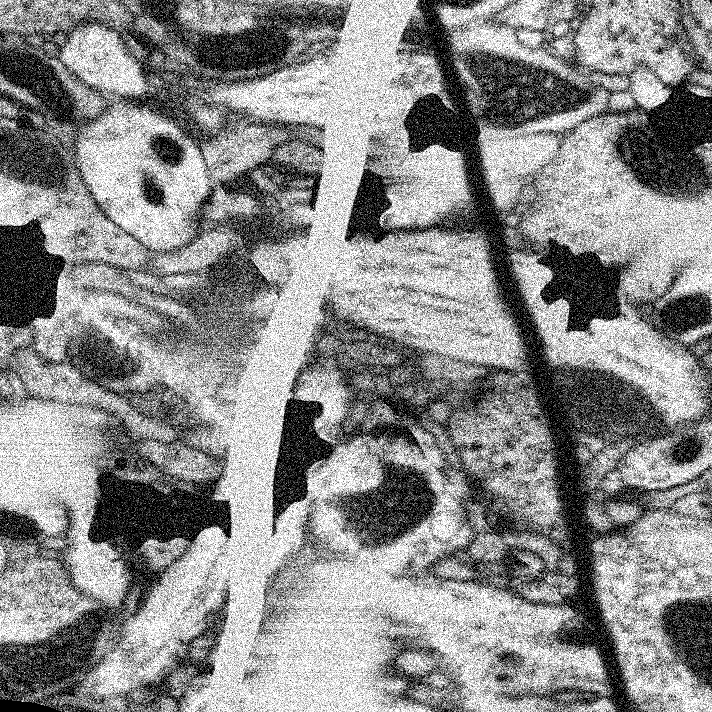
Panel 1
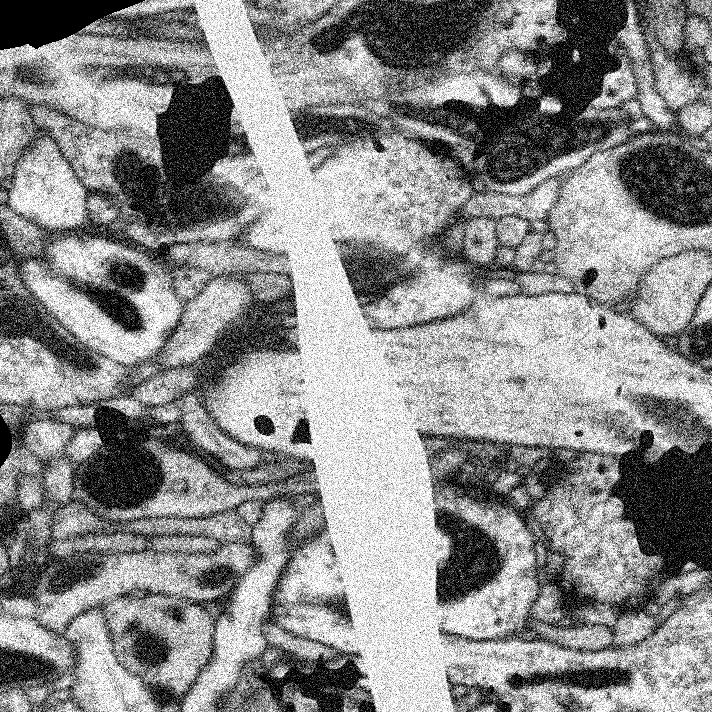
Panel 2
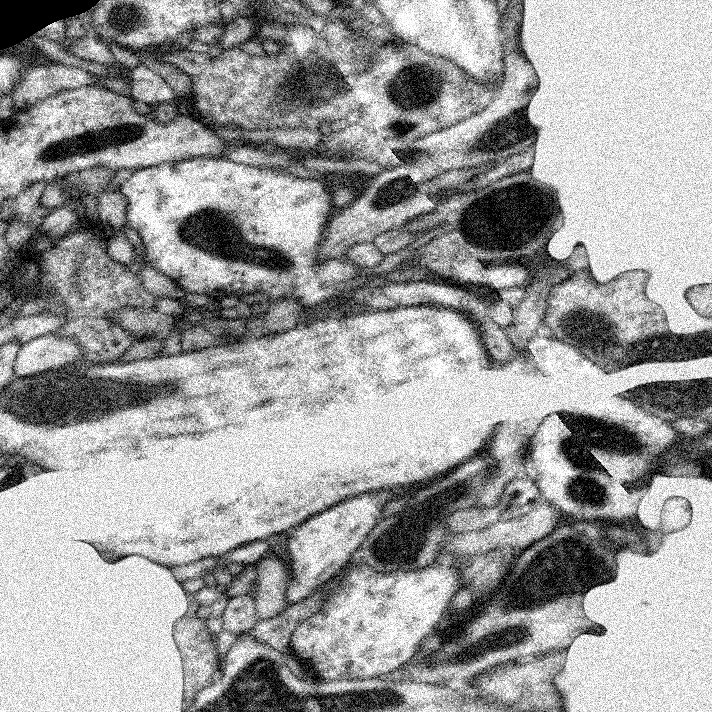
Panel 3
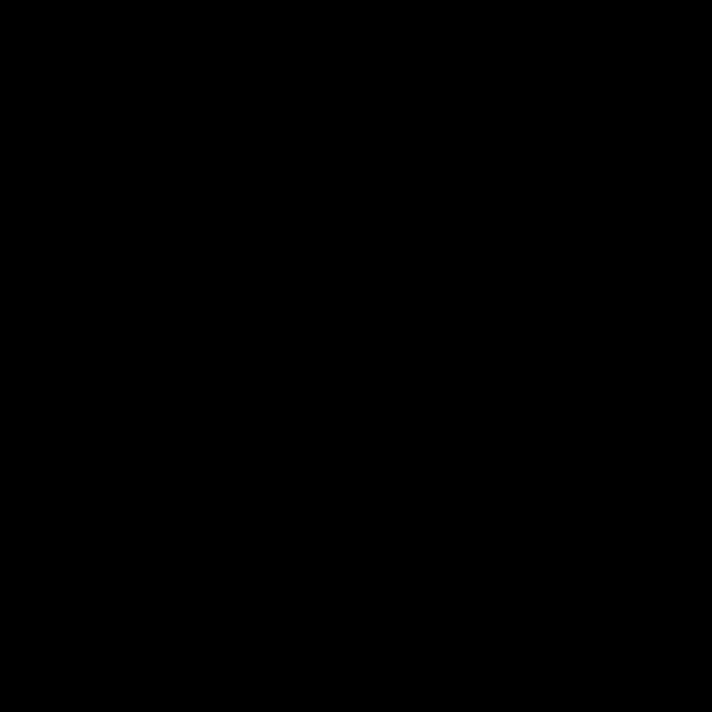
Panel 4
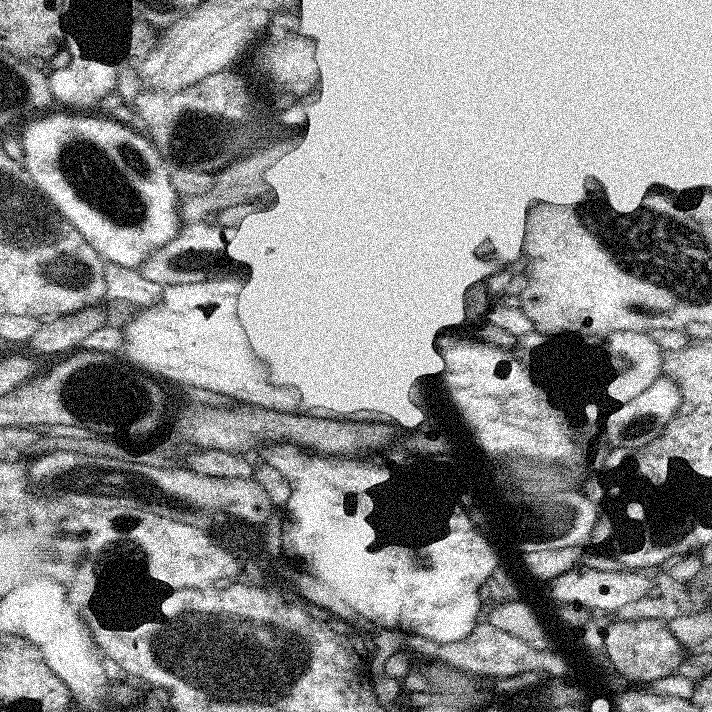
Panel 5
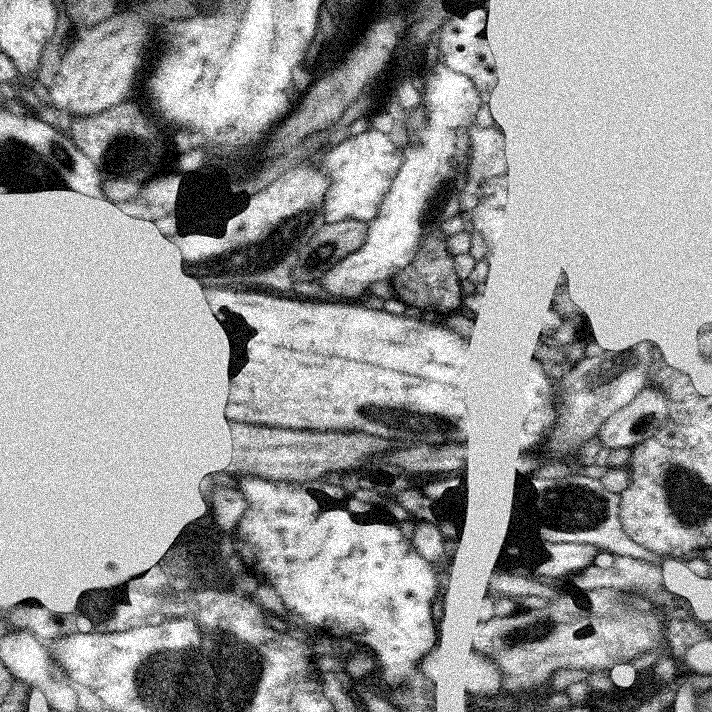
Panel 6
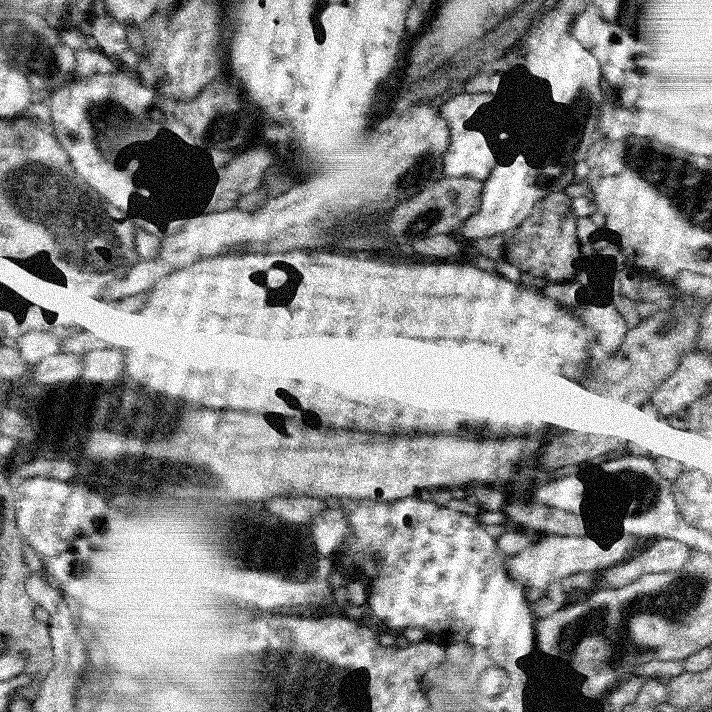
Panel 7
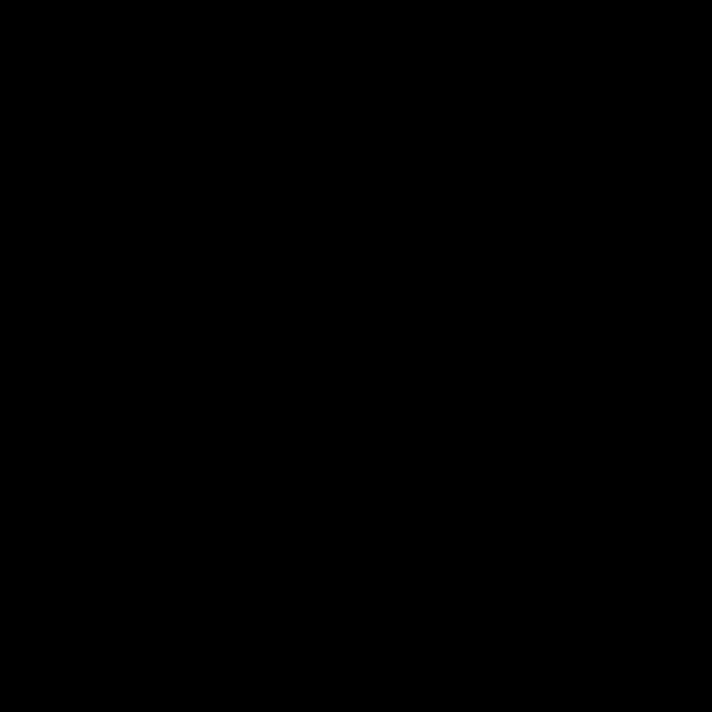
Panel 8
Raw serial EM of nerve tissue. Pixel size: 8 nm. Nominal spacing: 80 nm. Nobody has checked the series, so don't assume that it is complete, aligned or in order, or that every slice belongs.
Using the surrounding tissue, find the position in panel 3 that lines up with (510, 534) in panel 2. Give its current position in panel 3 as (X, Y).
(190, 259)

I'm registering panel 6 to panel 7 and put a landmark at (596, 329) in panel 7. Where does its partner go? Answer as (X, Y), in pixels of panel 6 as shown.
(539, 374)

